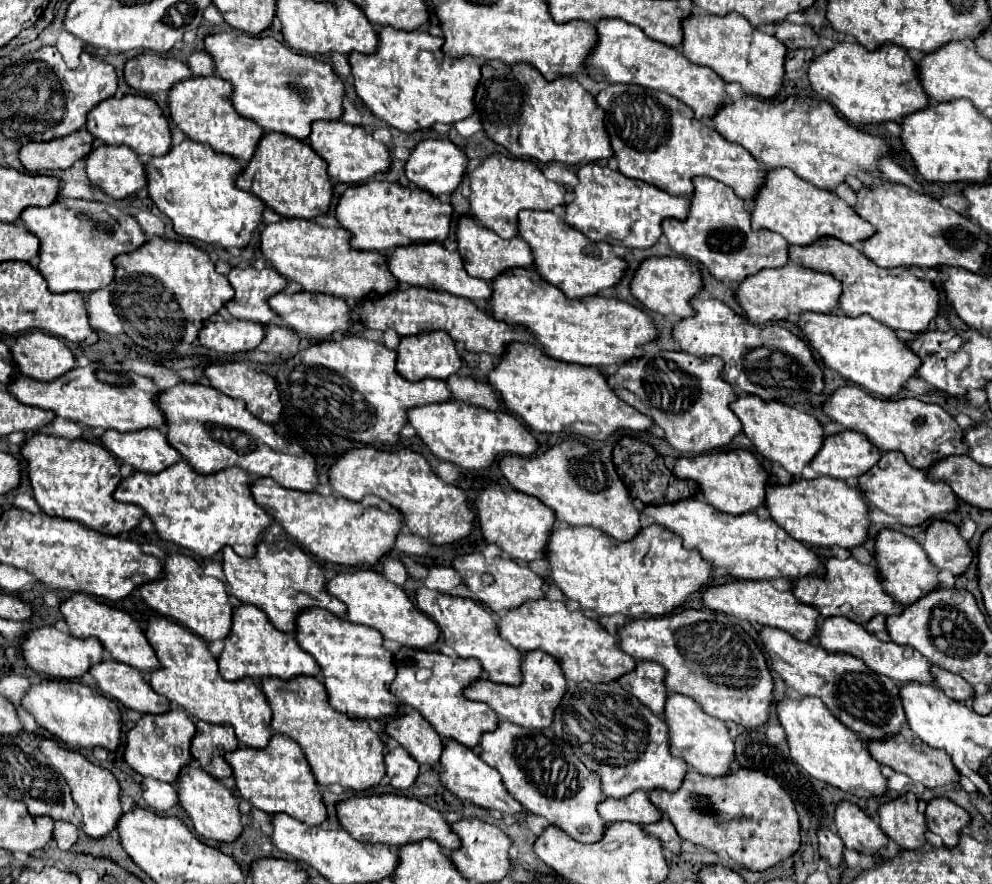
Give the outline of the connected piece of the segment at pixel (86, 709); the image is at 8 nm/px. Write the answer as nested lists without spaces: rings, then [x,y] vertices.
[[[41,680],[29,686],[27,694],[21,700],[21,706],[29,714],[33,714],[35,722],[41,728],[49,730],[69,748],[103,746],[105,750],[115,750],[119,746],[121,714],[117,704],[89,686],[73,680]]]

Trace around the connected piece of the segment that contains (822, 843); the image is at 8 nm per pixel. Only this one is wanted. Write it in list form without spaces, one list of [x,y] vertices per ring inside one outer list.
[[[819,828],[817,832],[817,838],[819,838],[819,854],[831,864],[831,866],[837,866],[843,858],[843,842],[841,838],[831,832],[829,828]]]

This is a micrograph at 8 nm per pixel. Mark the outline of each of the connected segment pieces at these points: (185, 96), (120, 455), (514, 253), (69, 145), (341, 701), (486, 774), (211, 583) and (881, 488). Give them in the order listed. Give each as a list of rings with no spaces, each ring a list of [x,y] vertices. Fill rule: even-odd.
[[[191,76],[189,80],[177,82],[169,90],[169,114],[173,124],[193,142],[209,144],[217,152],[247,162],[249,156],[253,156],[253,148],[257,146],[263,130],[235,112],[233,104],[229,104],[229,92],[233,92],[229,82],[221,80],[219,76]]]
[[[143,428],[135,432],[107,430],[103,432],[101,442],[119,462],[133,466],[133,470],[139,472],[161,472],[181,460],[181,454],[169,446],[165,434],[157,428]]]
[[[461,216],[457,220],[457,250],[463,258],[463,266],[467,270],[467,274],[475,276],[475,278],[483,278],[483,280],[493,280],[493,276],[501,274],[507,268],[529,268],[533,264],[533,256],[531,256],[531,248],[529,244],[525,244],[525,240],[521,240],[519,236],[503,240],[499,238],[493,230],[479,226],[471,216]]]
[[[77,130],[51,142],[27,142],[19,148],[19,162],[29,172],[65,170],[91,152],[91,142],[93,136],[87,130]]]
[[[323,608],[299,612],[295,626],[295,640],[321,668],[321,682],[333,708],[357,718],[389,718],[397,712],[399,700],[389,692],[395,676],[393,654],[383,646],[383,636],[377,630],[357,626]]]
[[[447,740],[443,744],[443,754],[439,760],[441,772],[441,784],[443,788],[447,788],[451,794],[455,794],[459,800],[467,800],[473,802],[477,806],[489,808],[489,810],[499,810],[503,814],[515,814],[515,812],[523,812],[521,804],[517,804],[517,800],[513,800],[513,796],[509,796],[509,792],[505,792],[505,786],[501,784],[501,776],[495,768],[489,768],[473,748],[461,746],[455,740]]]
[[[169,552],[163,560],[161,578],[141,584],[137,590],[141,592],[141,598],[149,608],[153,608],[161,616],[175,618],[179,624],[207,642],[223,640],[229,634],[233,606],[227,602],[227,586],[221,580],[207,576],[191,556]]]
[[[883,452],[879,462],[859,476],[859,490],[871,506],[877,506],[905,526],[923,524],[927,518],[955,510],[957,506],[957,496],[945,482],[927,480],[925,472],[909,466],[901,452]]]

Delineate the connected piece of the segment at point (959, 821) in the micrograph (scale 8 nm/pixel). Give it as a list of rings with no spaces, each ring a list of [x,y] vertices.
[[[933,798],[929,804],[927,804],[927,810],[925,810],[925,818],[927,818],[927,828],[941,836],[945,846],[953,848],[953,844],[957,844],[957,836],[961,832],[963,826],[969,824],[969,814],[953,804],[949,798]]]

